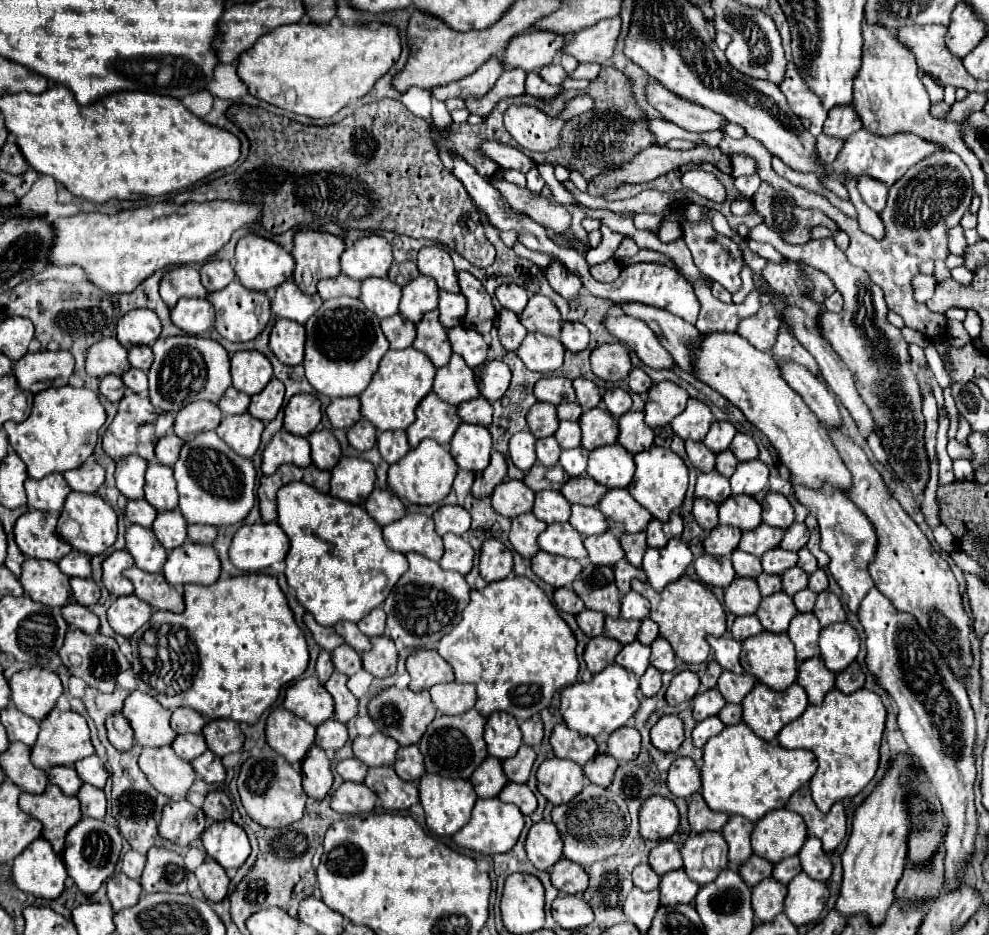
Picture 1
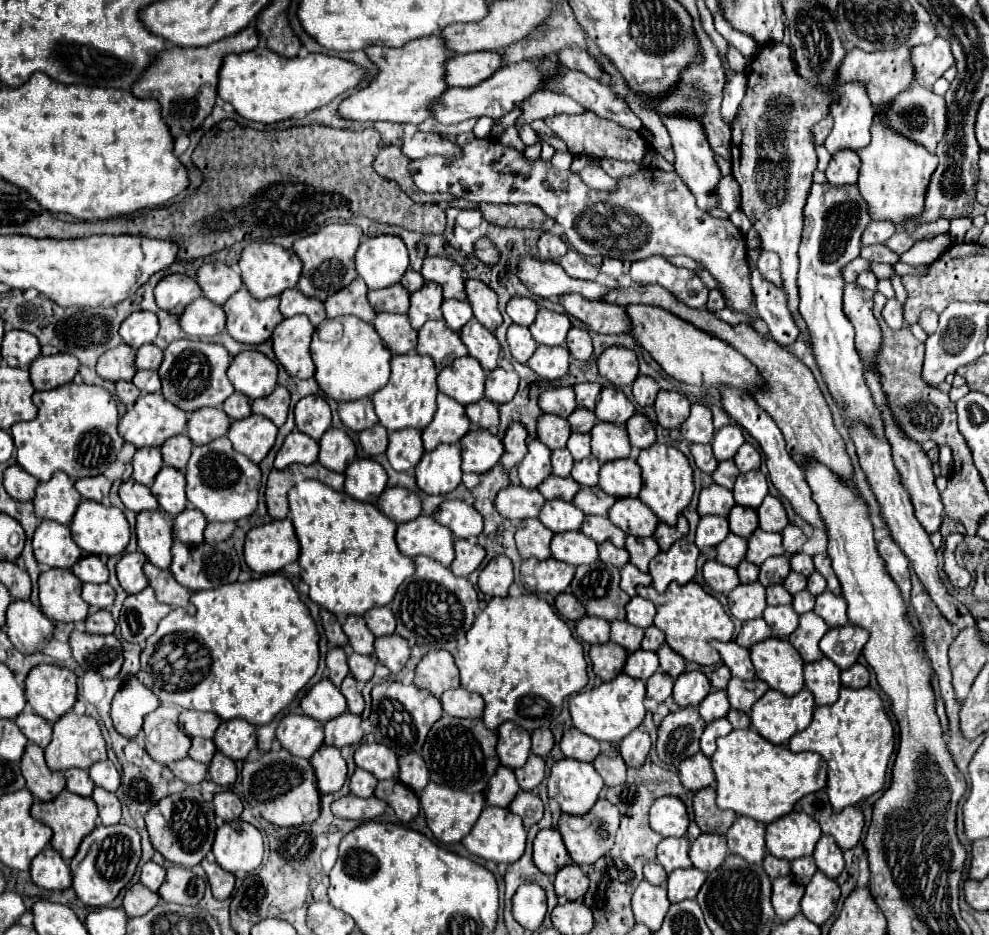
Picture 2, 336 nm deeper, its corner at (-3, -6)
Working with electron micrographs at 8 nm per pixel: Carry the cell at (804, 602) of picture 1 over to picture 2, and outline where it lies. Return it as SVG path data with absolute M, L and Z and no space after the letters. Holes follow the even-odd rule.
M800 591L800 593L796 593L794 595L794 601L792 601L792 607L794 607L794 611L798 613L798 615L802 615L802 613L808 613L808 611L812 611L814 609L814 595L810 595L808 591Z

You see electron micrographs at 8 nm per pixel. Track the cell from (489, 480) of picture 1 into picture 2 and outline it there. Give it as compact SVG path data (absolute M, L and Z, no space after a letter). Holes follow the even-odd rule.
M512 423L508 427L508 431L504 433L504 439L502 439L504 455L500 459L500 465L506 471L514 469L524 459L524 455L526 455L526 437L528 437L528 433L526 433L524 425L516 425L516 423Z

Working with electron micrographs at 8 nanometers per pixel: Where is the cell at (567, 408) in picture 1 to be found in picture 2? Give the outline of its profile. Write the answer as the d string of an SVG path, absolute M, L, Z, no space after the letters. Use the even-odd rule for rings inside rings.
M576 409L570 417L568 417L568 423L572 427L572 431L580 431L580 433L588 433L594 423L596 423L596 415L588 409Z

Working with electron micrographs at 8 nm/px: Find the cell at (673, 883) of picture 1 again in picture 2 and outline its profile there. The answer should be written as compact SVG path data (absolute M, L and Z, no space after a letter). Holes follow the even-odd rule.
M694 867L672 871L668 875L668 899L670 899L670 903L678 903L684 899L696 899L704 881L706 881L706 873L694 869Z

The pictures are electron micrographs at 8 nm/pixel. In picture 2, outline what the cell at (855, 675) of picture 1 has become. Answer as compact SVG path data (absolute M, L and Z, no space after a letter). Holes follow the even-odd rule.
M856 663L856 665L852 665L850 669L842 671L842 677L840 677L840 679L842 679L842 685L844 685L844 687L860 689L860 687L866 687L866 685L868 685L870 673L868 673L868 669L866 669L864 665Z

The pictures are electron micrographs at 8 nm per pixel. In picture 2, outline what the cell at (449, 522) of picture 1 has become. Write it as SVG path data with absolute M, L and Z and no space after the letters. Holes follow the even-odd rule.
M444 501L436 509L434 519L458 539L472 539L482 531L482 515L464 501Z

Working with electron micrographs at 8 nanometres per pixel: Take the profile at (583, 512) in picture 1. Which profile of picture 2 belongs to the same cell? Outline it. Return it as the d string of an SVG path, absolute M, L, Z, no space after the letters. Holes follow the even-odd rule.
M588 515L588 517L584 517L582 533L586 537L590 537L592 541L596 541L598 545L604 543L604 541L610 541L616 547L624 547L626 533L622 529L618 529L616 525L612 525L608 517L600 517L600 515Z

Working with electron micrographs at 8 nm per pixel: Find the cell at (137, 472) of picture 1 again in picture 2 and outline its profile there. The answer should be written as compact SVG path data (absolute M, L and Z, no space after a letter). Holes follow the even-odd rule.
M144 447L144 449L138 449L136 455L134 455L134 473L132 473L132 479L136 483L142 483L142 485L152 485L156 473L162 469L162 455L160 455L160 449L158 447Z

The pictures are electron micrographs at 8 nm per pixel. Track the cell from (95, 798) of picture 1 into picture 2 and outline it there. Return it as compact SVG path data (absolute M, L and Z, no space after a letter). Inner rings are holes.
M96 787L94 793L92 793L92 799L94 799L96 805L98 805L100 821L102 821L104 825L116 825L116 823L120 823L122 807L120 807L120 801L116 799L114 793Z

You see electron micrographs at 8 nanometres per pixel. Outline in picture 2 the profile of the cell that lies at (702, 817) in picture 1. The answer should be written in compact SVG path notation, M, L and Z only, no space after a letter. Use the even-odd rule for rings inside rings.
M706 787L694 795L694 817L702 833L726 835L736 819L736 813L716 809L716 791L714 787Z

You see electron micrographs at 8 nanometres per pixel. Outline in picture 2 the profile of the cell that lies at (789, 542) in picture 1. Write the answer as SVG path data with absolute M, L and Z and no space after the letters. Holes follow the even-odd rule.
M788 525L788 527L782 531L782 539L784 539L786 555L794 555L794 553L802 551L802 545L806 543L806 535L804 535L802 529L796 527L796 525Z

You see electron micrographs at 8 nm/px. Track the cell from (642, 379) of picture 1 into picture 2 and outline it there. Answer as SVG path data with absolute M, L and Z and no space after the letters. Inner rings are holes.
M638 375L638 379L632 385L632 395L634 395L636 403L642 405L642 407L644 405L650 405L652 407L658 391L660 391L658 383L652 377L644 377L644 375Z

